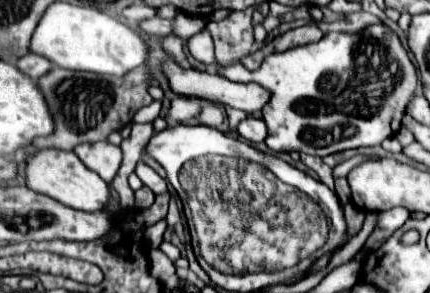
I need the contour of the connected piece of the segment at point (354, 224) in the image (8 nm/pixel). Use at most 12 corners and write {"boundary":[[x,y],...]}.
{"boundary":[[354,204],[344,206],[348,238],[354,238],[364,222],[364,212]]}

